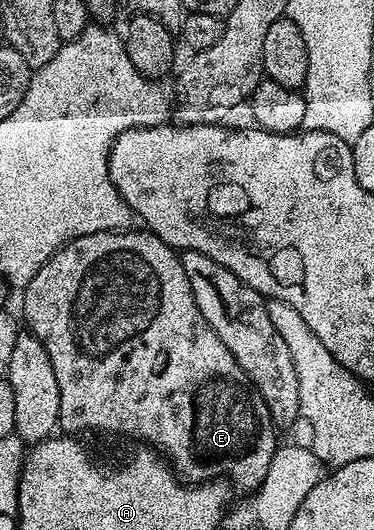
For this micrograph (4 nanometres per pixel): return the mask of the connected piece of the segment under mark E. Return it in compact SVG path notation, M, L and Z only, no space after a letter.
M130 228L124 232L108 230L98 234L79 236L71 240L23 288L25 294L21 298L21 310L25 313L28 333L34 334L46 349L51 360L51 368L55 370L55 381L59 384L59 420L58 427L69 436L86 436L85 434L126 434L134 438L137 444L144 444L162 455L173 467L173 473L189 484L200 484L210 480L225 479L231 483L232 489L256 492L263 484L263 476L267 476L267 468L271 468L271 460L279 445L278 429L273 425L267 404L263 404L261 393L253 386L253 382L239 368L235 356L215 336L215 332L203 320L199 308L195 304L195 296L191 292L191 284L187 280L187 272L183 272L178 251L168 246L148 232Z

